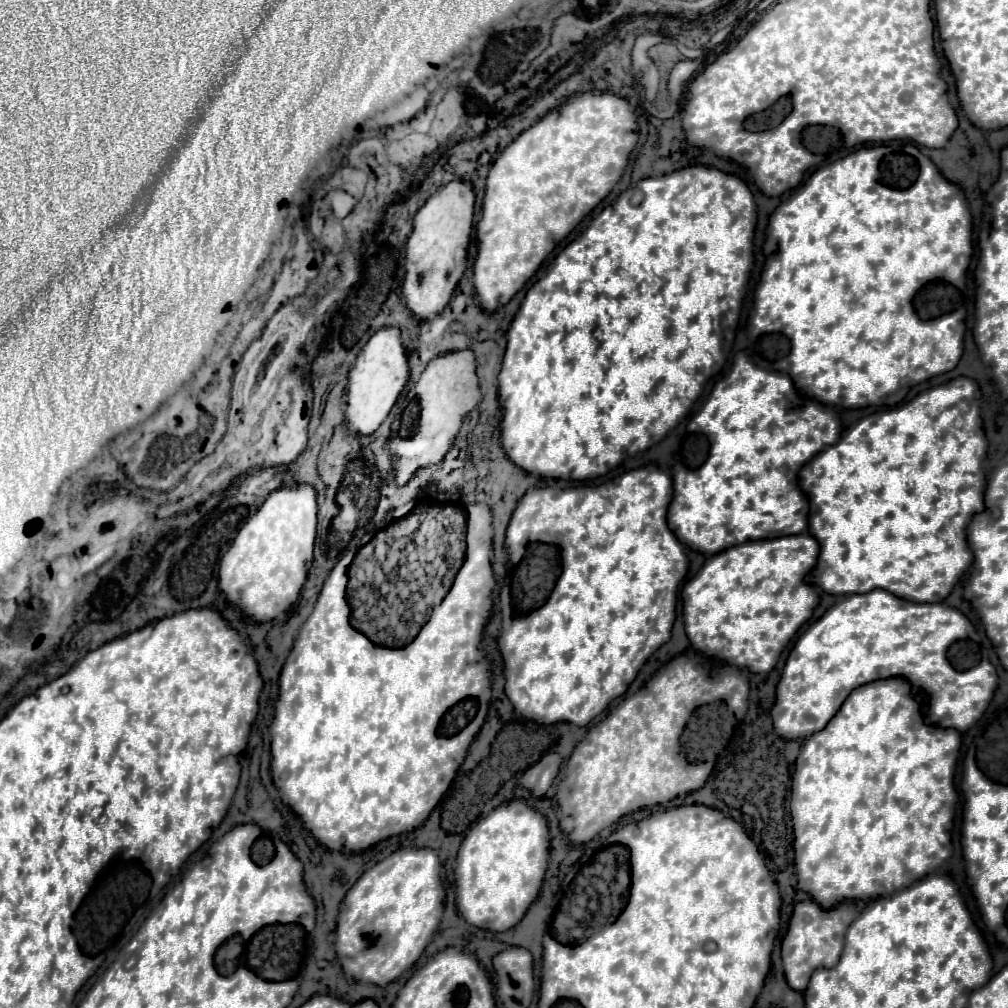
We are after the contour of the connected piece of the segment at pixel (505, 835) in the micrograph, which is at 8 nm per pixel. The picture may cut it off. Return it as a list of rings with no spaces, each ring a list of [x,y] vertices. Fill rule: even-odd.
[[[512,799],[508,803],[502,803],[498,805],[496,809],[492,809],[488,813],[488,817],[484,817],[482,821],[478,821],[476,825],[472,825],[460,845],[460,851],[458,851],[458,857],[456,857],[456,869],[454,869],[454,877],[456,877],[456,887],[458,887],[458,893],[456,893],[456,905],[458,905],[458,911],[460,915],[470,923],[470,925],[476,925],[480,929],[490,929],[490,931],[506,931],[510,927],[514,927],[526,913],[526,909],[530,907],[530,903],[538,897],[540,893],[540,887],[542,887],[542,881],[544,881],[544,873],[546,873],[546,867],[548,867],[548,851],[550,851],[550,829],[548,829],[548,821],[542,813],[538,813],[532,805],[528,805],[524,799]]]

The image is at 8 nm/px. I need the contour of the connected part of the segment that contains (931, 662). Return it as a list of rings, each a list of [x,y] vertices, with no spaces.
[[[874,589],[862,595],[846,595],[796,641],[778,683],[776,703],[772,707],[774,729],[778,735],[786,735],[786,739],[798,739],[820,731],[856,687],[888,675],[902,675],[922,689],[918,699],[922,703],[926,723],[966,731],[986,711],[998,683],[996,667],[986,657],[984,647],[990,647],[990,641],[982,635],[982,631],[978,631],[966,615],[946,603],[914,603],[884,589]]]

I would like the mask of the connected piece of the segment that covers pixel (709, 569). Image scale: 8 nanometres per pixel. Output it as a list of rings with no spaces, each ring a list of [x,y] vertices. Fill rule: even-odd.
[[[798,533],[778,539],[746,541],[718,555],[712,555],[704,563],[702,571],[682,589],[686,635],[692,647],[710,659],[720,659],[752,673],[770,671],[788,641],[794,637],[800,625],[812,617],[814,609],[818,607],[818,591],[814,585],[806,583],[806,575],[812,573],[812,569],[816,567],[818,551],[820,545],[812,535]]]

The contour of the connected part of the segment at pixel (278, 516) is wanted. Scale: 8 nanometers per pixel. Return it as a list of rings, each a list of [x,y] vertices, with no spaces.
[[[288,485],[272,491],[264,505],[238,531],[220,563],[220,587],[228,601],[254,621],[270,621],[286,613],[300,595],[314,559],[318,523],[314,485]]]

